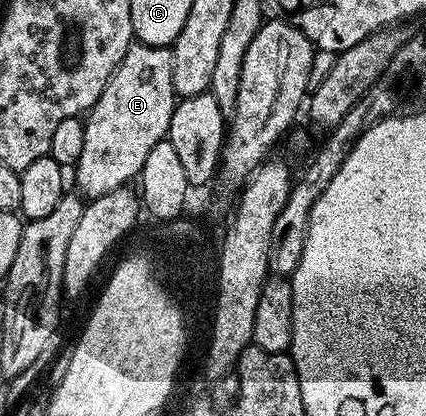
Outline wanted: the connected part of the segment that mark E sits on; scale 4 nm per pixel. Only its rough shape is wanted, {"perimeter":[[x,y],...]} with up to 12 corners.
{"perimeter":[[132,44],[86,114],[84,198],[134,182],[176,104],[170,48]]}

